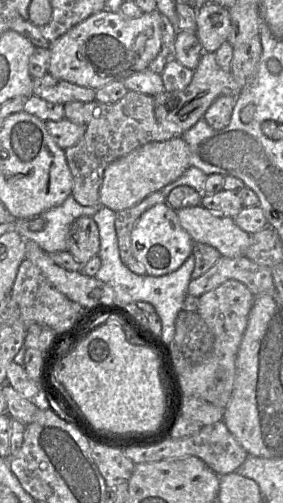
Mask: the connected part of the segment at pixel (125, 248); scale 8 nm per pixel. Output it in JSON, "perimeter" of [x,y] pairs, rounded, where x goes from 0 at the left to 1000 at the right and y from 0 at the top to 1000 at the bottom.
{"perimeter":[[[565,380],[544,382],[491,406],[410,423],[406,455],[417,475],[424,513],[442,527],[470,523],[481,515],[463,495],[463,463],[498,427],[544,408],[587,402],[590,390]]]}

